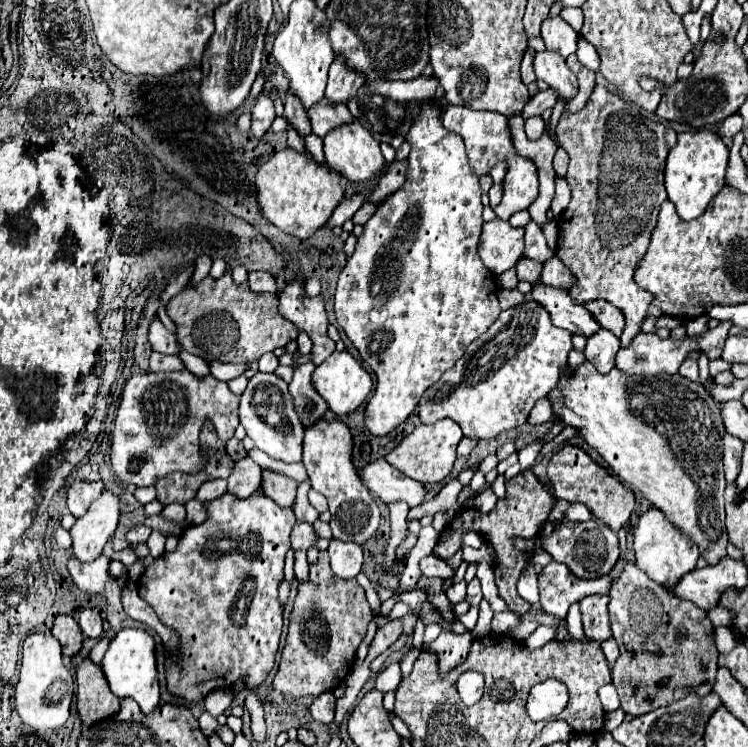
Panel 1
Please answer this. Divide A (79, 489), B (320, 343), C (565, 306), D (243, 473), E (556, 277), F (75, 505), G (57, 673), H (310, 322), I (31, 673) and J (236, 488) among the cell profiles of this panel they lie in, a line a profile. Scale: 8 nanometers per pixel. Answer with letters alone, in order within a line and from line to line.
A F
B H
C
D J
E
G I

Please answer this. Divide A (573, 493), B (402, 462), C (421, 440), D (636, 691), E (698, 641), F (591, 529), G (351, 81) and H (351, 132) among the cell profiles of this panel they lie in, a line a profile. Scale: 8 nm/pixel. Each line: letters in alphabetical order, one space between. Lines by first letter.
A
B C
D E
F
G
H

